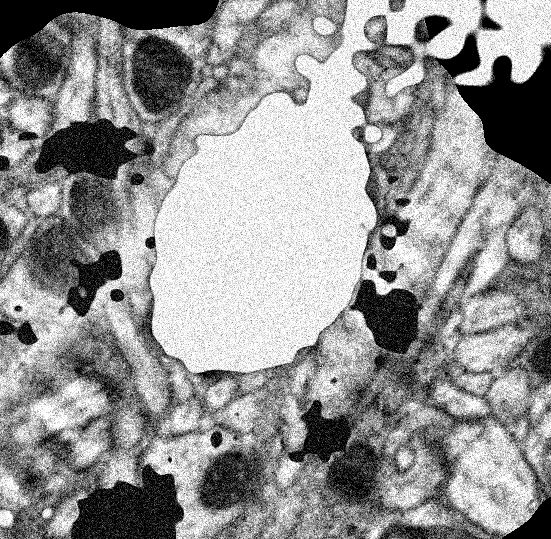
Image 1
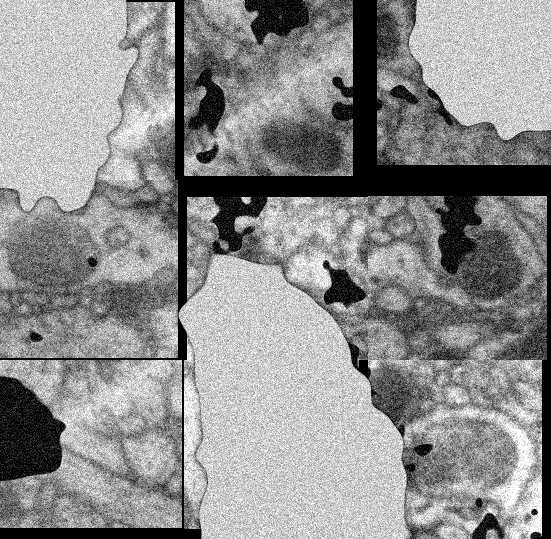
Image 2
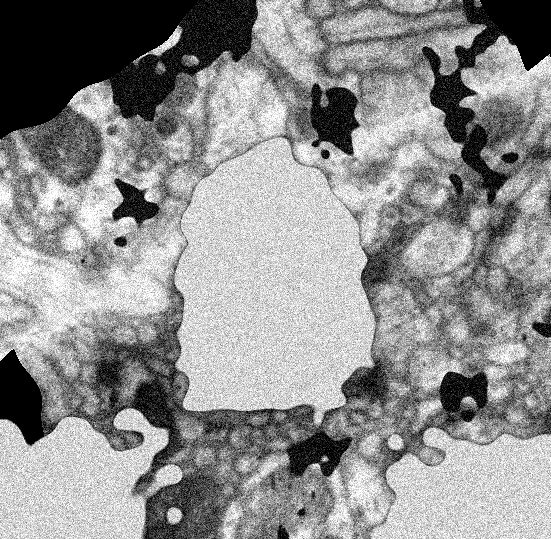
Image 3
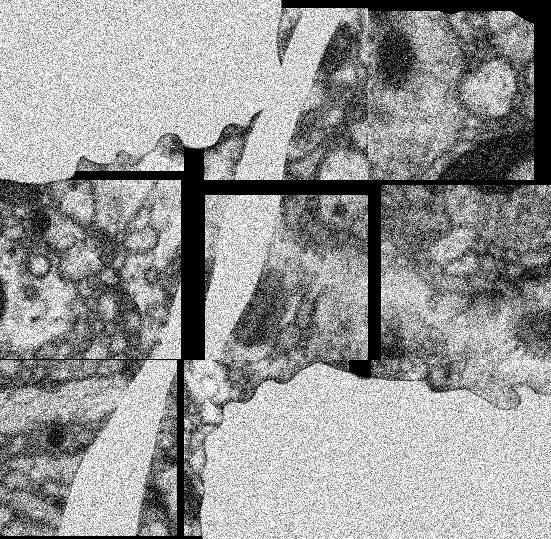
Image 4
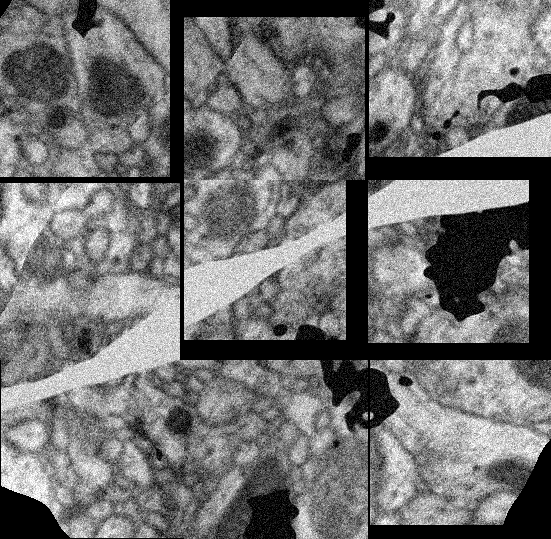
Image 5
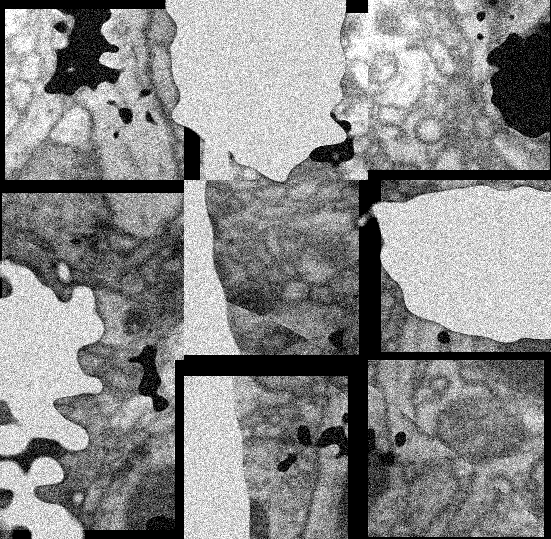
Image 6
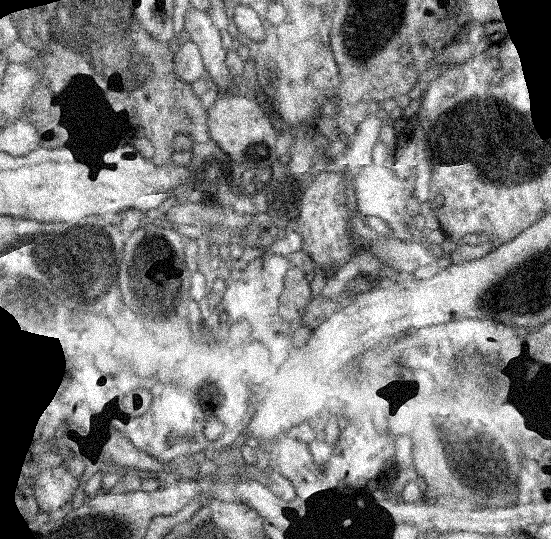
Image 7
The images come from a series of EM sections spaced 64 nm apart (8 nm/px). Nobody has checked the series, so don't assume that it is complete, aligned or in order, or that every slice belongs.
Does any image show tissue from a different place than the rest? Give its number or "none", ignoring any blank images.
1

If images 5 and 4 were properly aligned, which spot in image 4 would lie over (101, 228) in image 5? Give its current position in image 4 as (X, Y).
(77, 346)

